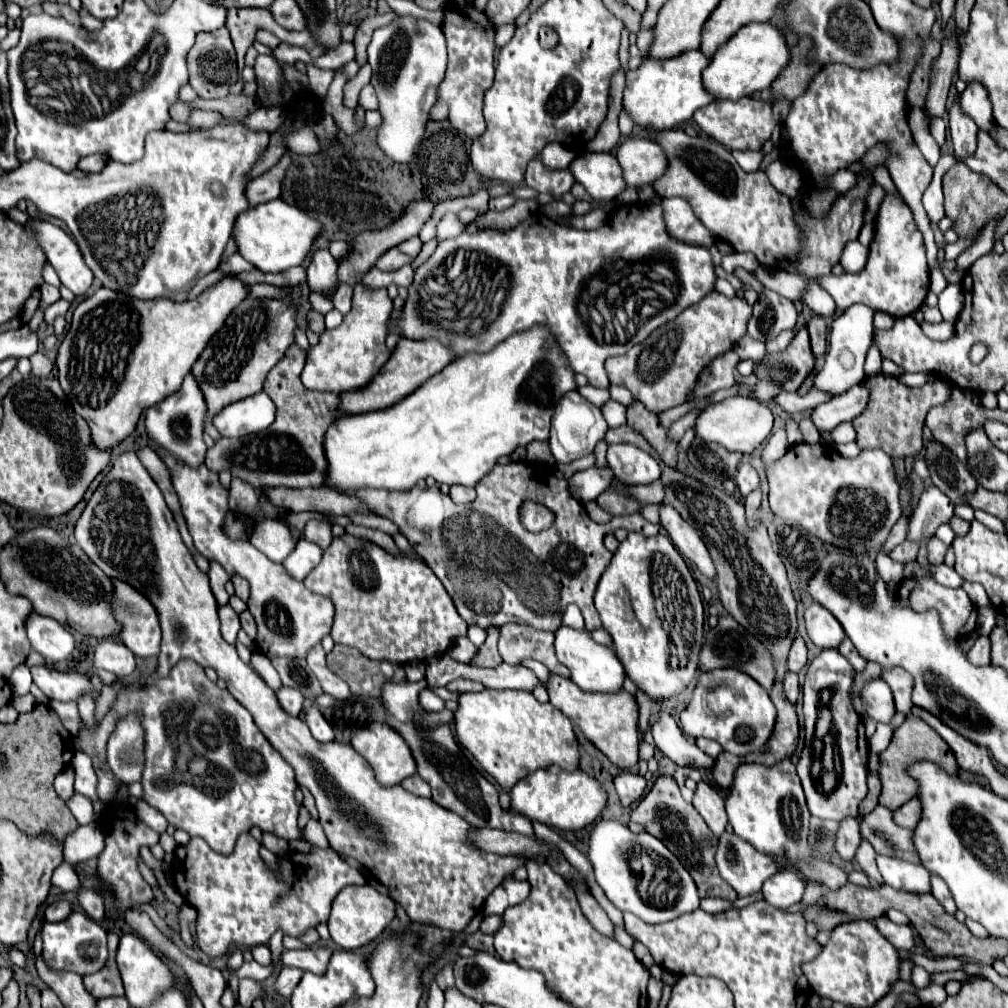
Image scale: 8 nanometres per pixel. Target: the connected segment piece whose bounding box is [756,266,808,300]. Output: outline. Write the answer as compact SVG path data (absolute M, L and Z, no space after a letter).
M758 266L756 270L756 278L770 290L790 298L790 300L800 300L802 294L804 294L804 288L806 288L806 276L800 276L800 274L784 274L784 272L778 272L778 270L772 270L772 268L764 268L764 266Z

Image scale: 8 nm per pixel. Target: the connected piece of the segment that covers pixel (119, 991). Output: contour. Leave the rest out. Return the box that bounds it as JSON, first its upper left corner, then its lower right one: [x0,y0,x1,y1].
[84,932,124,1000]

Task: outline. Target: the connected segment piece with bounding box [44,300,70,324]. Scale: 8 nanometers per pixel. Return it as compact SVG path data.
M58 300L56 304L52 304L52 306L44 312L44 322L46 322L46 324L52 324L56 316L64 316L64 314L68 312L68 306L70 306L70 304L68 304L66 300Z

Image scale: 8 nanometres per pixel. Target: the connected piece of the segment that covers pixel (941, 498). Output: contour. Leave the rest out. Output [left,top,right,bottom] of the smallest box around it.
[906,486,954,566]

